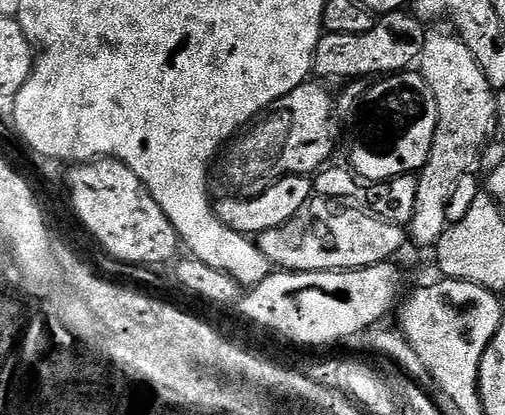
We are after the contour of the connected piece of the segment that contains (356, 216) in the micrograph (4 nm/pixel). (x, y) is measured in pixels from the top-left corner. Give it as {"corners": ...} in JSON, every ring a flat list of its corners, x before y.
{"corners":[[314,196,296,217,271,230,263,231,257,238,257,246,269,260,270,266,287,273,343,273,346,269,366,269,384,261,393,261,396,253,407,245,407,233,402,226,377,216,368,208,352,209,349,203,338,203,328,197]]}

